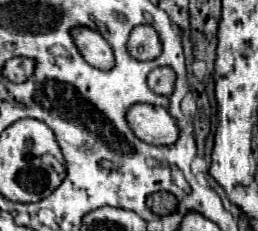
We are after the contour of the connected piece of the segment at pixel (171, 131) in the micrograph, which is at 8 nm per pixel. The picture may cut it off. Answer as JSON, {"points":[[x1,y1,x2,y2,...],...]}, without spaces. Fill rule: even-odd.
{"points":[[136,104,128,110,132,132,152,146,172,146,180,138,180,128,168,110,152,104]]}

